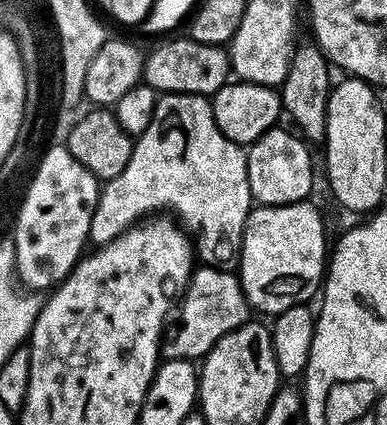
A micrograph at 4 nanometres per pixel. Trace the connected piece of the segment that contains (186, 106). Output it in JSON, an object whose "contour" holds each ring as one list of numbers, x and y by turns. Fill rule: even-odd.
{"contour":[[163,94,155,103,153,120,149,120,149,128,145,128,145,132,141,132,134,139,131,155,129,156,129,164,125,164,121,176,113,176,113,180,102,183,99,199,97,200,97,208,91,214,89,238,92,243,95,241,94,245,96,247,101,247,109,240,121,236,129,226,136,225,140,220,146,219,156,212,170,212,177,219,179,225,193,239,193,250,200,263,227,268,239,257,239,250,243,247,243,229,252,209,253,199,249,188,249,176,247,175,247,150,240,146,239,143,229,140,223,135,221,128,217,128,210,101,202,94]]}

